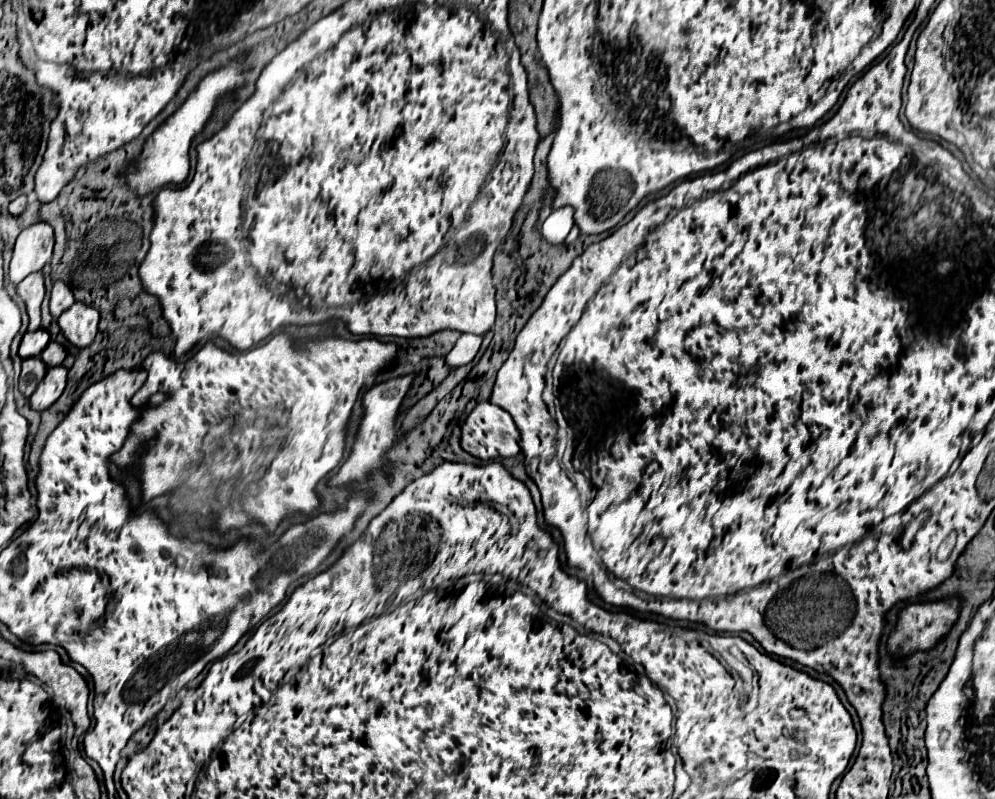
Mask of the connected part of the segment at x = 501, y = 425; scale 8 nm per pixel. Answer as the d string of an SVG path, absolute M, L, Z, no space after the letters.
M491 402L477 404L461 428L461 448L479 460L517 456L517 438L513 418Z

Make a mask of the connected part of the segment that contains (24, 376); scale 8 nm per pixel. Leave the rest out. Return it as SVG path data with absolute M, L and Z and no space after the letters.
M39 356L23 360L23 370L21 370L21 378L19 378L19 390L21 390L21 394L25 398L29 398L35 392L37 384L43 380L45 372L47 372L47 366L43 364L43 360Z

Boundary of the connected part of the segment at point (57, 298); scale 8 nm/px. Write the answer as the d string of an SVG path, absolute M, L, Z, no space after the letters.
M57 280L51 290L51 316L57 320L63 310L73 306L73 302L75 302L75 298L73 298L71 288L65 282Z

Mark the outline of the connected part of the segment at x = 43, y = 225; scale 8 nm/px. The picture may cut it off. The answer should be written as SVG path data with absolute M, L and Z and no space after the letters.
M37 222L25 228L13 250L9 280L19 284L31 272L39 272L49 260L53 252L53 228L47 222Z

